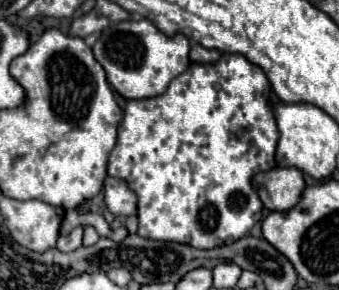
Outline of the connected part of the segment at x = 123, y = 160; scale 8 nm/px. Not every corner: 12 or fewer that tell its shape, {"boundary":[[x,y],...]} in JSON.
{"boundary":[[192,63],[128,99],[108,175],[138,235],[196,249],[262,221],[266,75]]}

